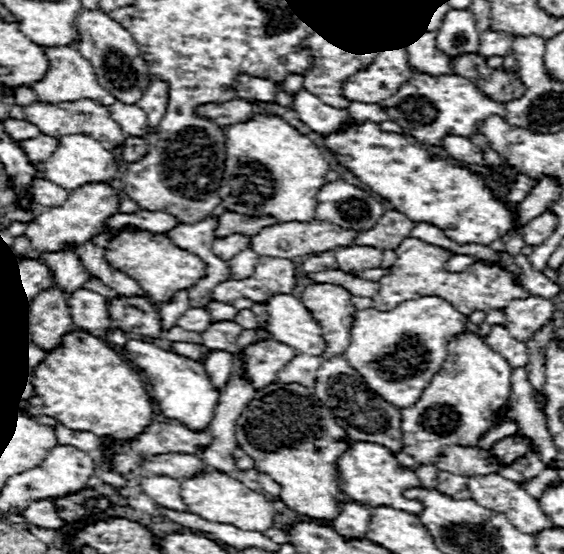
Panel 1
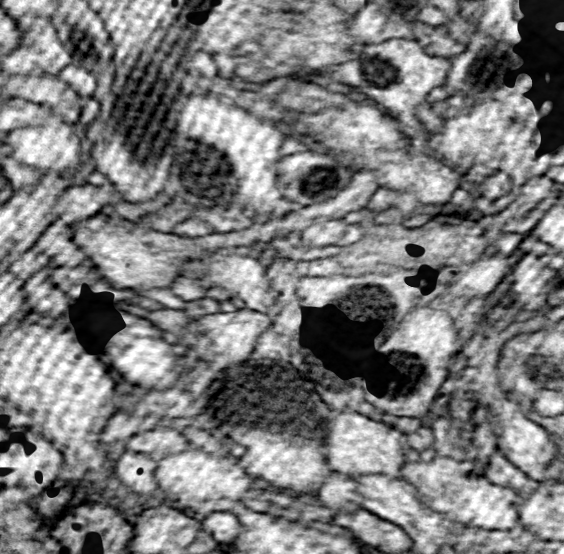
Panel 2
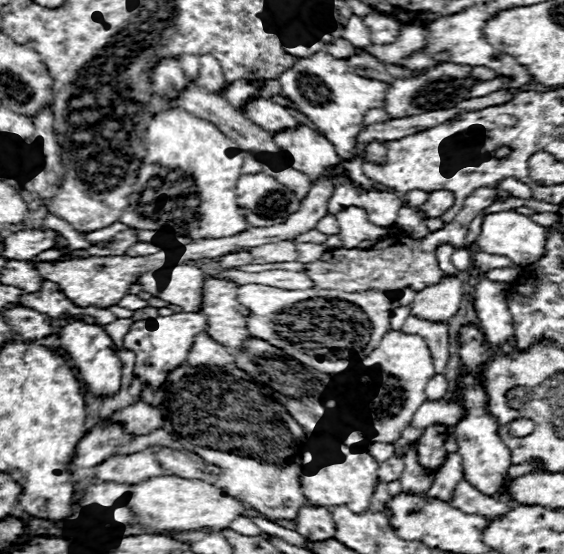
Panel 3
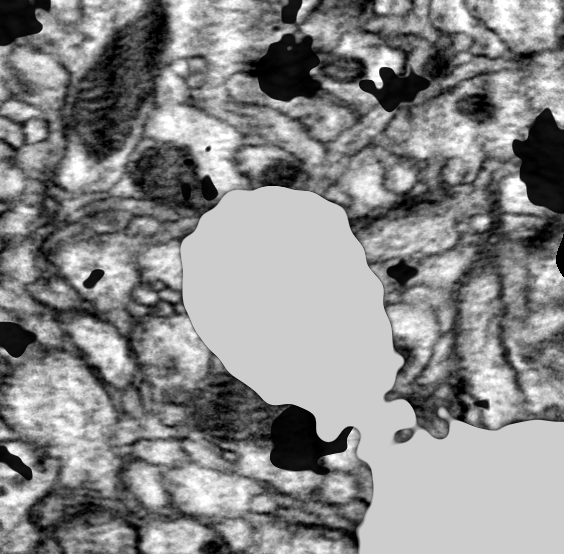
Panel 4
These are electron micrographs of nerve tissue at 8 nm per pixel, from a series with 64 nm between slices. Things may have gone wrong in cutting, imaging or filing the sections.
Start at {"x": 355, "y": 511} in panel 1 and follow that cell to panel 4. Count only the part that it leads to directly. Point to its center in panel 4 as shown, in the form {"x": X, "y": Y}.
{"x": 338, "y": 488}

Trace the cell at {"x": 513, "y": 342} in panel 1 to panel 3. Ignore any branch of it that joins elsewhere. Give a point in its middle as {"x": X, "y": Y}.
{"x": 437, "y": 336}

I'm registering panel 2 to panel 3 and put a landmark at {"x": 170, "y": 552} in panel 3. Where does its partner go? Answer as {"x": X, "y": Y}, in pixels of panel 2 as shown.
{"x": 185, "y": 530}

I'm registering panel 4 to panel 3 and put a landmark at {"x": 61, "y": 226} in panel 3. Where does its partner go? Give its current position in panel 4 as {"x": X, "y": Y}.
{"x": 60, "y": 195}

